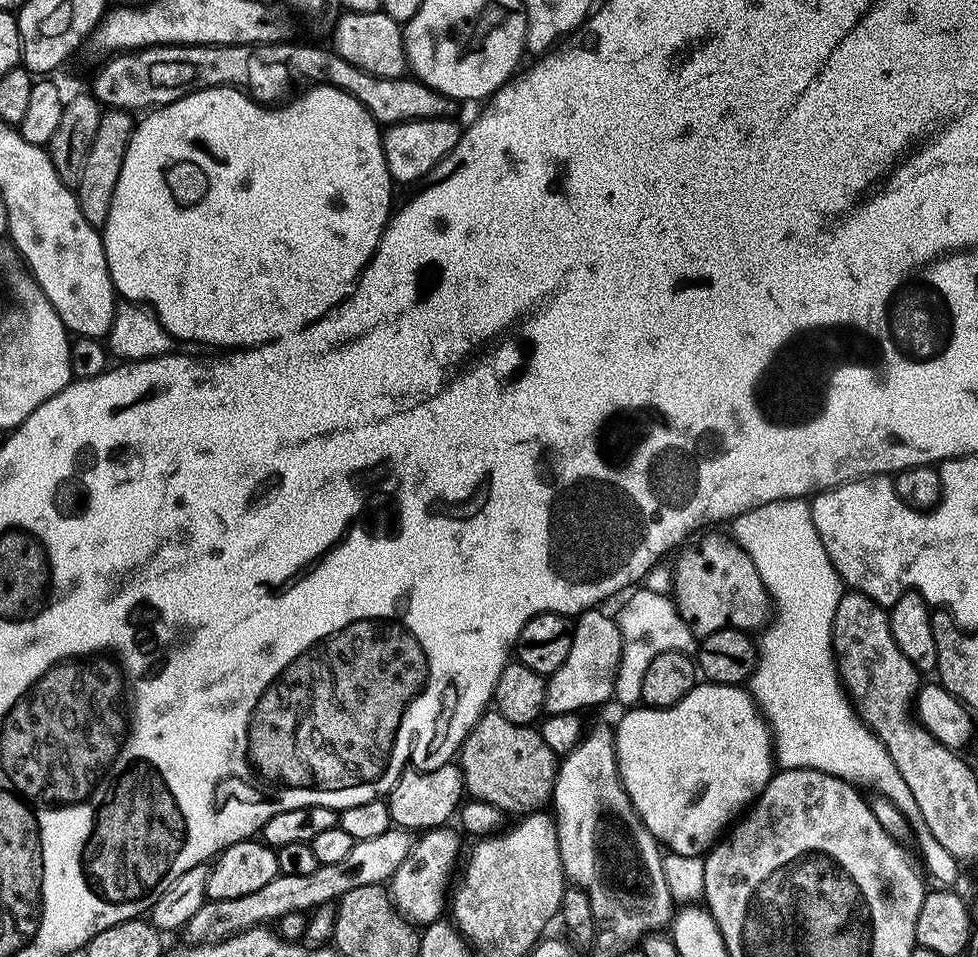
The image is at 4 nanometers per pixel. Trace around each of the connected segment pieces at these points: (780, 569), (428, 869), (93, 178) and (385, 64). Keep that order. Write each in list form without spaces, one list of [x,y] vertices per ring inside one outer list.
[[[804,498],[775,500],[766,506],[743,512],[741,516],[736,517],[731,528],[731,535],[740,545],[740,549],[754,562],[775,611],[776,608],[780,611],[780,617],[777,620],[775,617],[759,633],[756,669],[750,677],[752,699],[756,701],[774,737],[775,763],[780,768],[822,770],[826,774],[837,776],[839,780],[847,780],[853,786],[865,784],[866,787],[873,788],[873,793],[892,802],[911,822],[914,840],[920,843],[920,852],[924,855],[923,867],[926,872],[928,867],[927,875],[932,875],[940,883],[937,885],[955,885],[952,883],[960,876],[961,861],[956,860],[954,854],[950,854],[950,850],[943,848],[938,838],[934,838],[934,834],[930,834],[930,826],[926,826],[926,822],[920,819],[918,802],[914,802],[910,786],[902,782],[902,774],[898,774],[898,766],[894,766],[890,754],[884,749],[884,743],[860,719],[840,682],[840,673],[836,671],[836,662],[832,654],[832,623],[842,595],[842,581],[830,562],[826,546],[822,546],[822,538],[814,526],[811,503]]]
[[[451,827],[429,828],[413,843],[410,854],[390,881],[390,895],[403,916],[407,916],[416,926],[435,924],[445,915],[444,895],[448,892],[448,879],[460,852],[460,840],[451,832]]]
[[[123,108],[101,111],[98,134],[94,134],[94,146],[86,154],[86,166],[82,166],[80,185],[75,188],[76,201],[80,204],[82,218],[98,230],[103,229],[110,214],[110,202],[114,202],[114,190],[118,186],[118,174],[122,174],[122,162],[126,158],[128,143],[134,131],[133,113]]]
[[[341,11],[335,17],[331,47],[339,56],[346,58],[350,66],[366,70],[366,74],[378,80],[398,80],[409,71],[408,55],[404,49],[404,29],[390,14],[378,12]]]

